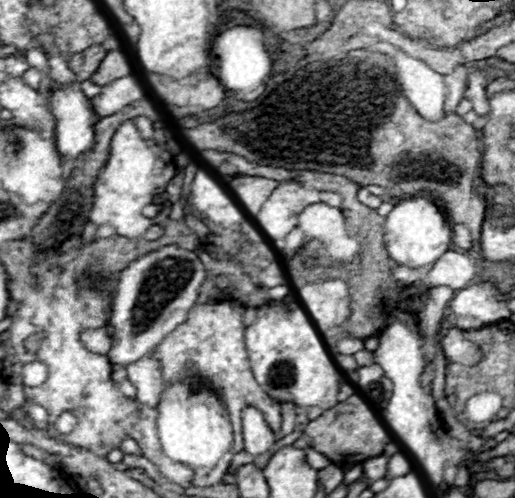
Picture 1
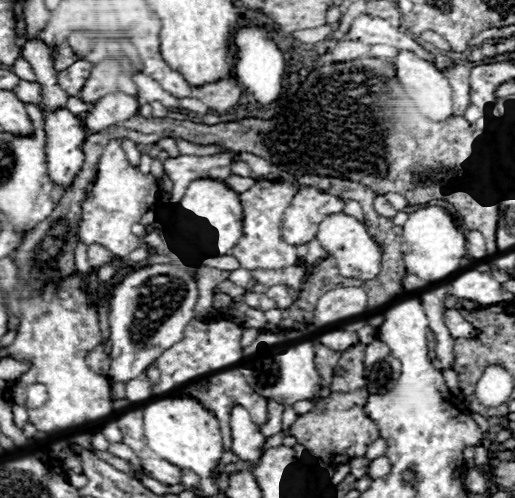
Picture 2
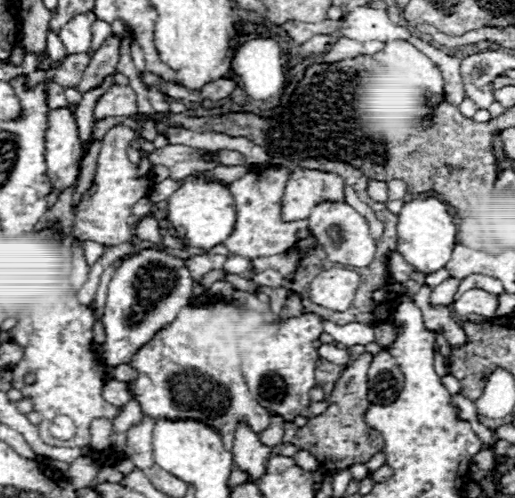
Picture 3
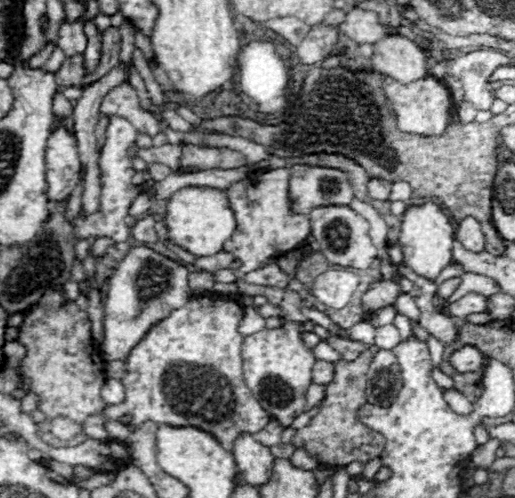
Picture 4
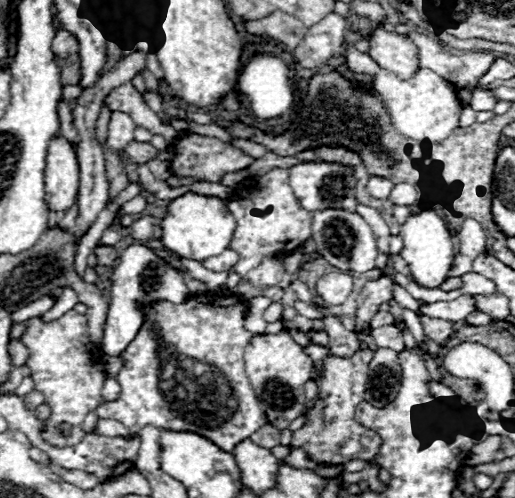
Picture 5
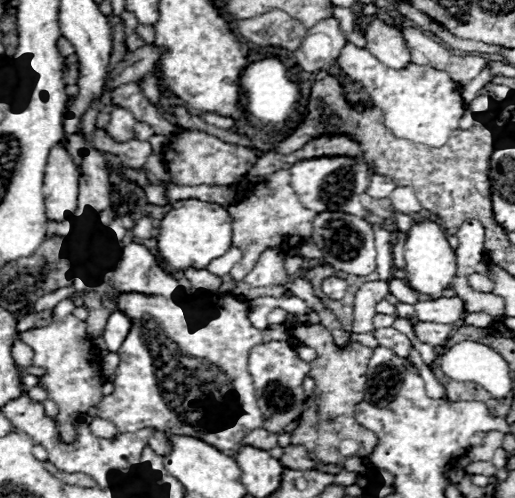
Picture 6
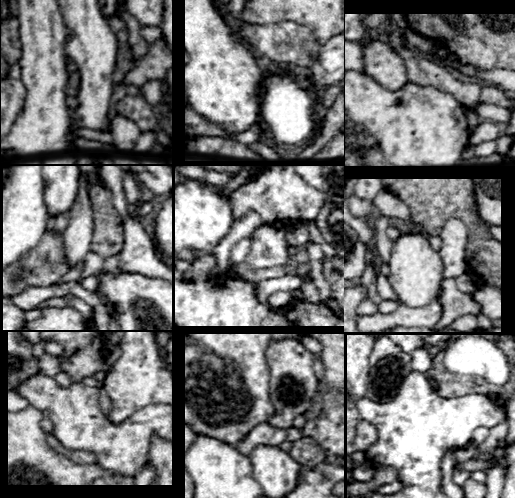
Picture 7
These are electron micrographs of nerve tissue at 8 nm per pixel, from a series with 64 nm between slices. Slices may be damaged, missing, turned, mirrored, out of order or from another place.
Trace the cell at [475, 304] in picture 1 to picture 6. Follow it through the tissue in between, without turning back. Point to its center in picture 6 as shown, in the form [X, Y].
[445, 311]

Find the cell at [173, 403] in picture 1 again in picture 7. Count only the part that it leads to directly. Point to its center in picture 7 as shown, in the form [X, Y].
[225, 491]

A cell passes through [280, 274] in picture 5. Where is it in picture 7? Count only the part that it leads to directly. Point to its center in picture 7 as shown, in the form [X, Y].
[269, 244]

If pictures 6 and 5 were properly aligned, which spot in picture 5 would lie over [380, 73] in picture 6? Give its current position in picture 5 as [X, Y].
[380, 73]

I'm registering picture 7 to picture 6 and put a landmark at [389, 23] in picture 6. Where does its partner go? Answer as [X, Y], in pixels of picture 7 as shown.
[392, 50]

